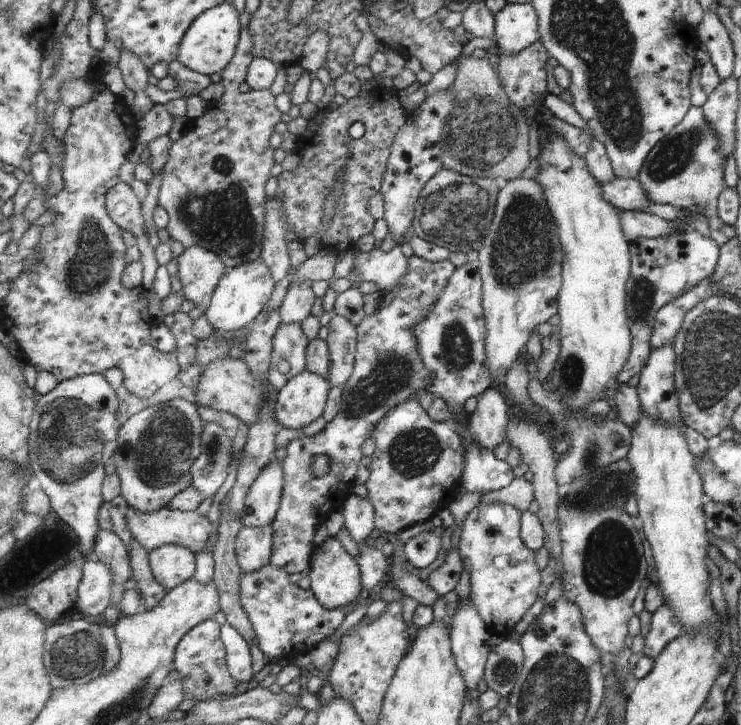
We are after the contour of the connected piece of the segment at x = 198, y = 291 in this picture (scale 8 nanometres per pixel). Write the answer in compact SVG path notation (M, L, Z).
M192 247L179 258L178 275L185 297L203 311L211 307L218 285L229 271L225 260L207 248Z

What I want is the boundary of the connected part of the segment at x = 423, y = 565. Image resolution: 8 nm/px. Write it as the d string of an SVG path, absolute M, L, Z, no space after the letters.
M432 532L418 533L412 537L406 545L408 561L416 568L426 570L440 558L442 552L441 536Z

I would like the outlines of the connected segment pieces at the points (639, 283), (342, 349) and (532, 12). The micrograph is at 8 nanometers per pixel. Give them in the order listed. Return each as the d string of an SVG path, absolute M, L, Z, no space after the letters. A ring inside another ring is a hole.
M693 229L655 239L638 237L629 242L632 253L632 274L628 280L628 295L625 296L625 313L631 334L631 351L624 366L615 376L618 384L627 383L630 378L644 370L652 350L649 342L657 312L694 288L700 281L709 278L716 268L719 248L712 237L703 236Z
M336 315L328 325L331 348L331 369L329 381L332 387L345 387L355 371L359 347L357 326L344 315Z
M508 3L497 14L495 39L500 54L524 52L541 40L540 15L534 3Z

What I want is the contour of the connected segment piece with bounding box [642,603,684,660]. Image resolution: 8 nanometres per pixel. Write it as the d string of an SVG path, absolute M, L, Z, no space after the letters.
M668 603L659 606L652 613L651 626L644 641L644 656L656 660L666 646L683 632L683 624Z

